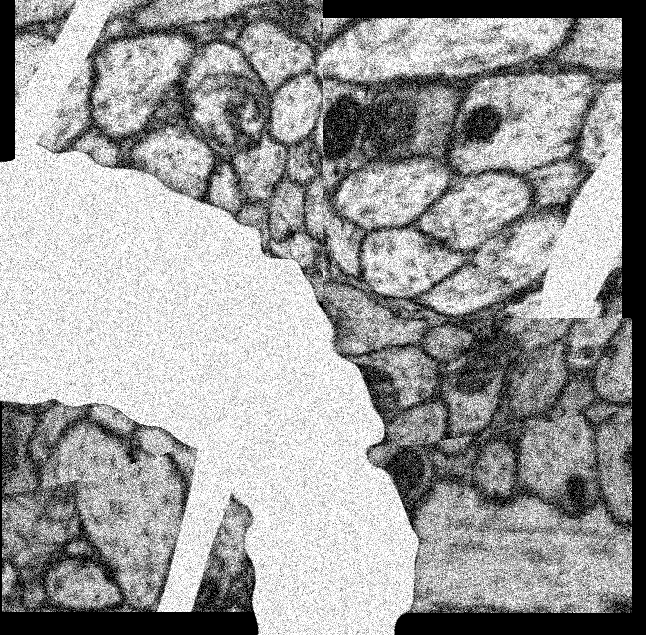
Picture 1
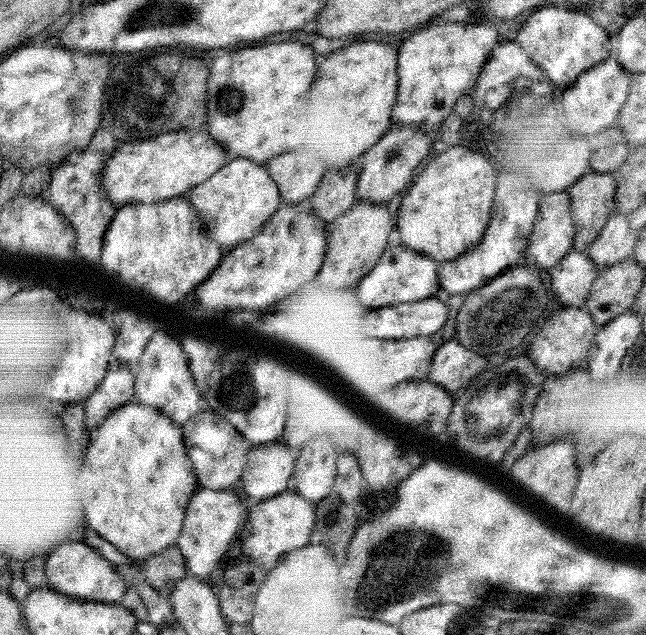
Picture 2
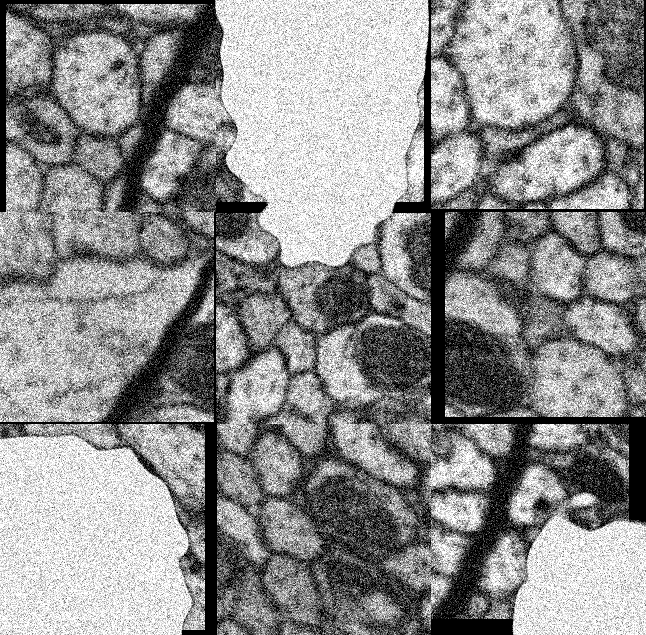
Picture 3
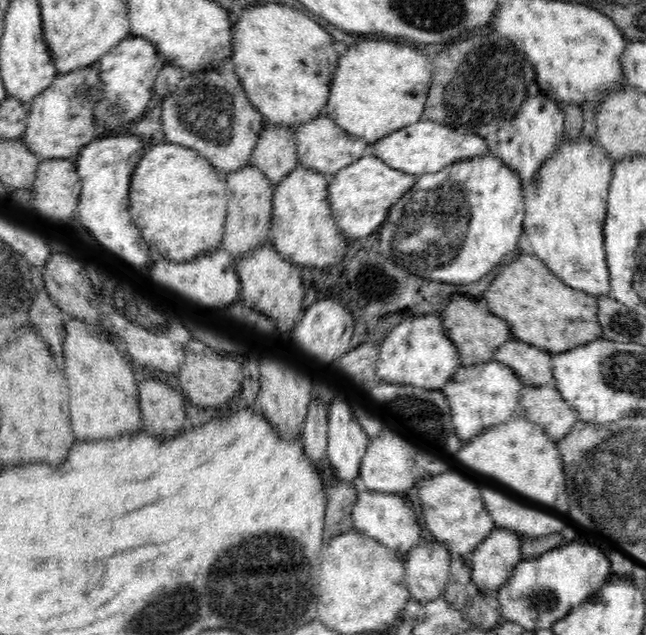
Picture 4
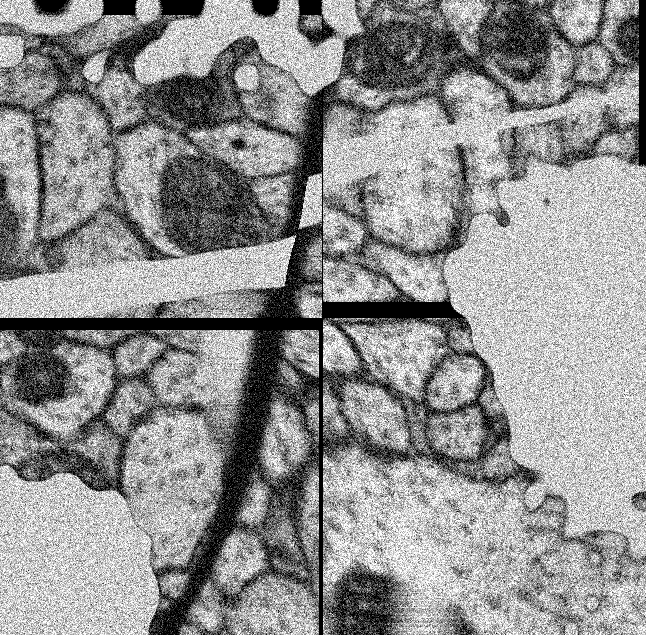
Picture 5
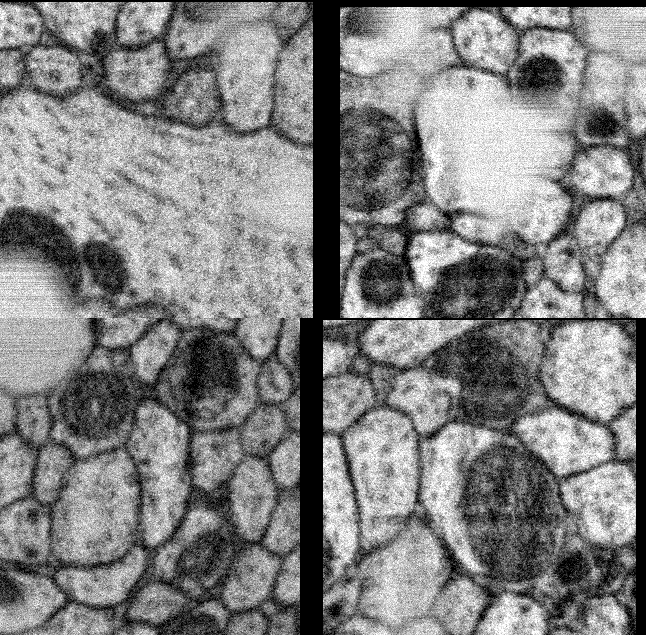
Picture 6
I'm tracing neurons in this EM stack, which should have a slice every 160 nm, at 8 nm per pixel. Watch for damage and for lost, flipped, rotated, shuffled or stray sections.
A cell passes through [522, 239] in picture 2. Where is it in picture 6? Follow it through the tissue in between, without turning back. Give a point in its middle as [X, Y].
[160, 443]

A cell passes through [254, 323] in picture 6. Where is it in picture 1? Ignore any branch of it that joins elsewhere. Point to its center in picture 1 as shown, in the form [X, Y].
[294, 109]

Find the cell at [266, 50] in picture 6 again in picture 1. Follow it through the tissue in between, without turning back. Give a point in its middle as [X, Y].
[556, 459]

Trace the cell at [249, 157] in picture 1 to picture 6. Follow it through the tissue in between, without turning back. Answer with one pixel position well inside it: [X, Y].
[210, 382]

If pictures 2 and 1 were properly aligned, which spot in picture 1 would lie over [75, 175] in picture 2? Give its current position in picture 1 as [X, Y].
[336, 184]

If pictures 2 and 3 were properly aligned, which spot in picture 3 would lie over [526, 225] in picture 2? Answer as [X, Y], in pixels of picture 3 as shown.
[332, 425]

